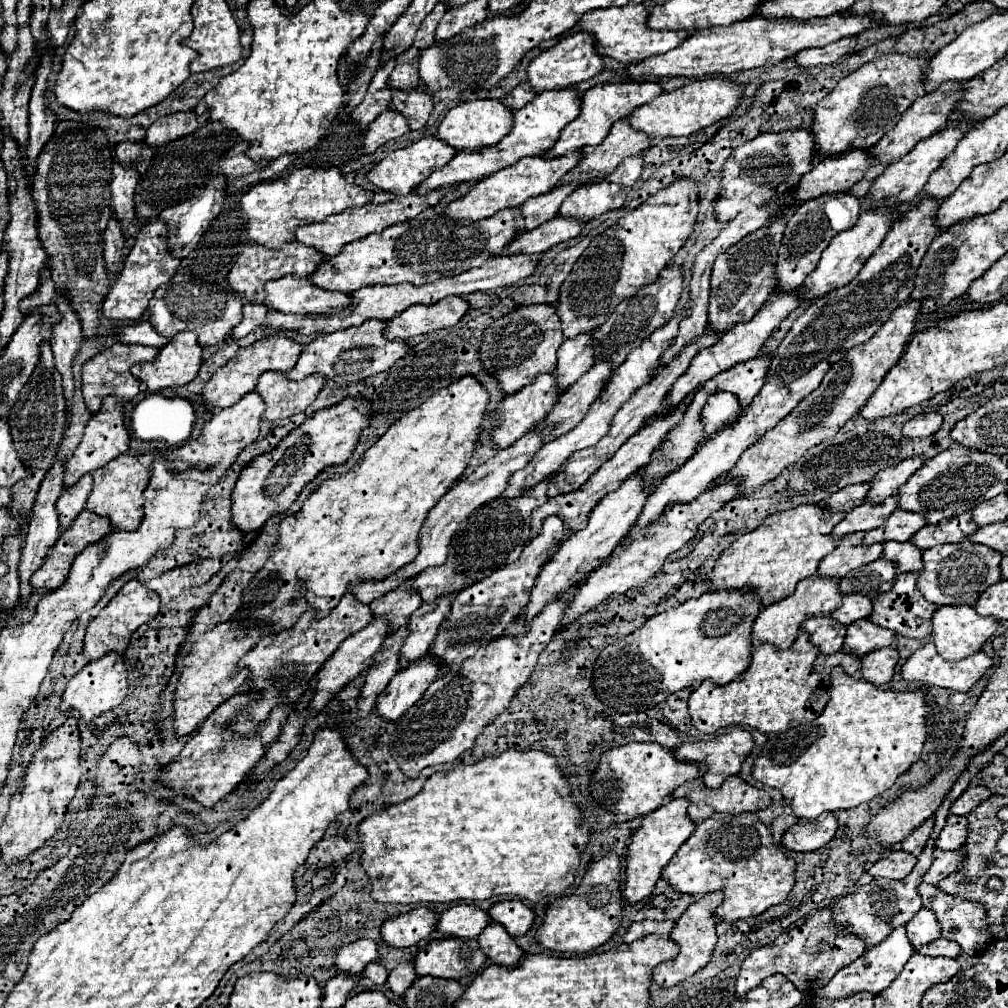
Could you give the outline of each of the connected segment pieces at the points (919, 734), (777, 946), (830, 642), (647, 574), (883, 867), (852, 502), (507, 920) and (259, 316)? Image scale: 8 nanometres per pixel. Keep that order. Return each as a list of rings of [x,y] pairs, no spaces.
[[[836,667],[832,671],[830,701],[822,715],[806,725],[798,725],[790,731],[778,735],[776,743],[768,741],[752,769],[752,775],[770,787],[782,791],[784,799],[794,809],[800,819],[816,819],[822,813],[834,813],[840,809],[852,809],[860,803],[874,799],[876,795],[890,789],[896,779],[910,769],[922,755],[926,741],[926,715],[928,715],[926,697],[916,693],[900,693],[890,689],[880,689],[864,679],[854,679]]]
[[[822,909],[816,915],[812,915],[802,927],[782,933],[770,945],[754,949],[746,957],[742,963],[740,975],[736,979],[736,995],[744,997],[746,991],[754,989],[762,979],[776,975],[776,973],[782,973],[784,977],[788,977],[800,991],[810,991],[814,987],[820,989],[842,967],[846,967],[852,961],[856,961],[858,957],[862,957],[864,951],[866,951],[866,943],[860,937],[856,937],[854,931],[836,925],[830,909]]]
[[[830,615],[810,617],[806,625],[802,625],[810,633],[810,643],[820,649],[820,653],[836,653],[842,649],[846,637],[846,625],[838,623]]]
[[[738,479],[732,481],[724,481],[724,485],[714,485],[712,489],[708,489],[706,493],[698,495],[694,501],[690,503],[670,503],[666,505],[662,517],[658,521],[652,521],[648,527],[640,529],[640,527],[632,527],[628,531],[628,535],[624,537],[624,541],[612,551],[610,559],[598,567],[594,573],[590,573],[590,577],[578,587],[576,595],[572,597],[572,601],[566,605],[564,609],[564,617],[560,621],[560,627],[568,627],[570,623],[574,623],[576,619],[580,619],[582,615],[594,611],[602,601],[606,601],[612,595],[622,595],[632,587],[642,585],[644,581],[648,581],[652,575],[656,575],[664,563],[664,559],[678,551],[680,547],[684,547],[698,531],[698,527],[714,513],[720,511],[728,501],[736,499],[738,495]]]
[[[890,851],[884,859],[880,859],[868,873],[872,877],[886,879],[904,879],[916,865],[916,857],[906,851]]]
[[[856,483],[856,485],[848,485],[844,489],[840,489],[838,493],[834,493],[828,501],[828,507],[834,511],[844,511],[850,513],[854,507],[862,505],[866,501],[866,495],[870,491],[870,483]]]
[[[500,901],[490,909],[490,917],[492,921],[504,925],[512,937],[520,937],[532,929],[536,913],[522,901]]]
[[[244,303],[244,319],[238,327],[232,329],[232,339],[240,339],[252,333],[258,325],[264,323],[266,313],[268,313],[268,307],[264,303]]]

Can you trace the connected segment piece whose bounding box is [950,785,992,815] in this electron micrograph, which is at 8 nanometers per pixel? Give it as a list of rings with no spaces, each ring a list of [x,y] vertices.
[[[982,785],[970,787],[970,789],[966,789],[966,793],[964,793],[958,801],[954,801],[954,805],[950,807],[950,813],[954,813],[954,815],[968,815],[968,813],[970,813],[972,809],[976,809],[982,801],[986,801],[990,795],[992,795],[990,789],[986,789],[986,787],[982,787]]]

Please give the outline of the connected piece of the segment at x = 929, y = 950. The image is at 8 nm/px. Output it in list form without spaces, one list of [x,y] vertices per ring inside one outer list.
[[[940,937],[940,939],[934,939],[934,941],[930,941],[928,945],[920,947],[918,953],[920,953],[920,955],[944,955],[944,957],[956,959],[956,957],[960,955],[960,949],[958,949],[958,943]]]

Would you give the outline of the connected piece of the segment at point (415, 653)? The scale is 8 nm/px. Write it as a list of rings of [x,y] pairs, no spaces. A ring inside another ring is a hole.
[[[440,597],[438,601],[434,601],[434,605],[422,603],[420,609],[410,615],[410,625],[408,625],[410,635],[406,637],[406,641],[402,645],[400,663],[398,663],[400,671],[406,669],[406,665],[420,659],[422,653],[428,651],[430,643],[436,637],[440,623],[450,613],[450,601],[452,601],[452,597]]]

